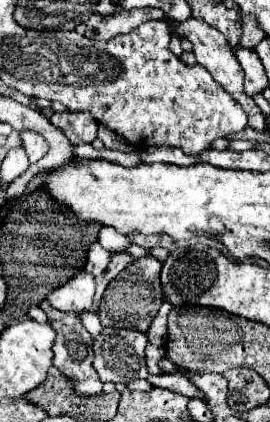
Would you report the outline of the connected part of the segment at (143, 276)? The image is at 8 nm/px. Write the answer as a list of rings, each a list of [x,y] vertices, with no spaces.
[[[153,256],[139,258],[123,270],[117,278],[113,278],[101,298],[99,304],[99,318],[103,326],[115,326],[115,328],[135,328],[139,332],[147,332],[153,318],[157,316],[161,304],[163,304],[163,290],[159,282],[161,262]]]

